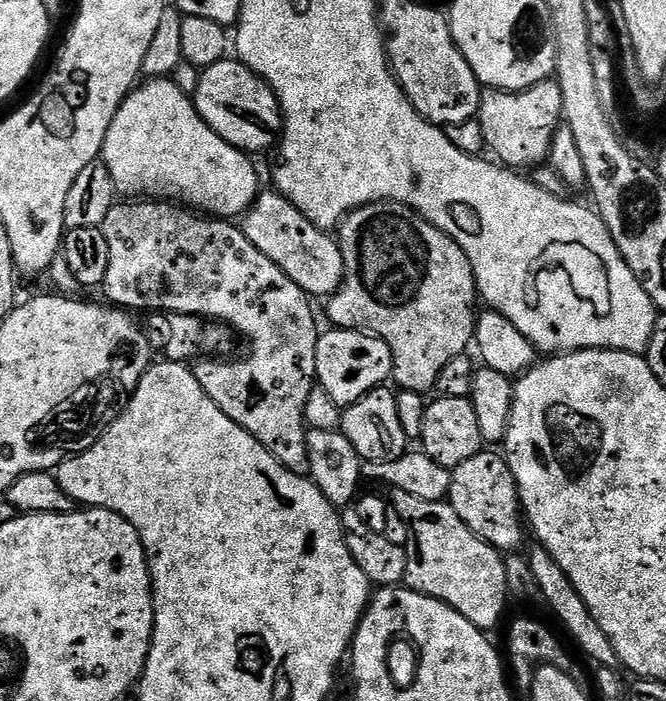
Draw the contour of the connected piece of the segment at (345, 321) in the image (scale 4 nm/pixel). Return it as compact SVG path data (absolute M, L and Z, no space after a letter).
M387 202L367 204L361 208L355 208L353 212L349 212L344 217L338 228L339 232L338 243L344 255L344 282L340 285L340 289L327 301L329 318L336 323L333 325L337 329L350 332L366 332L370 336L380 337L382 342L386 342L386 346L390 346L390 354L392 355L391 379L394 384L396 380L397 385L395 384L395 387L397 389L421 394L428 394L428 391L431 393L438 382L438 374L442 374L442 366L446 366L446 362L450 362L450 358L465 355L476 335L476 322L478 319L476 279L474 278L474 270L470 266L462 246L458 246L458 242L454 242L449 236L442 234L442 230L438 230L430 222L426 222L412 208L407 208L404 204L390 204Z

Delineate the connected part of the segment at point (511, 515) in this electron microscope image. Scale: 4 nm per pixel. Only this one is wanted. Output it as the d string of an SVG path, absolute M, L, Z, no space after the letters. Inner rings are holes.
M481 450L474 458L467 459L458 467L452 469L452 485L448 491L448 500L452 508L466 522L468 529L478 538L482 538L492 548L504 554L512 554L526 536L526 524L522 519L522 509L520 507L520 491L516 488L516 480L509 470L507 459L499 453L494 454L492 450Z

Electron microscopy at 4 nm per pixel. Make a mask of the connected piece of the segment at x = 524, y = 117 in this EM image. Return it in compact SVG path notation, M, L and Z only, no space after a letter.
M549 78L522 92L485 91L480 98L478 119L487 151L492 151L491 155L501 165L513 170L532 170L547 161L552 139L562 123L563 114L562 90L556 85L555 79Z

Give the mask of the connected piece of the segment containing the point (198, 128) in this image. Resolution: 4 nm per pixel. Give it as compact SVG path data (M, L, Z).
M152 78L141 83L114 114L102 153L112 187L124 198L175 202L217 218L243 217L262 188L249 153L223 140L198 114L193 97L174 81Z

